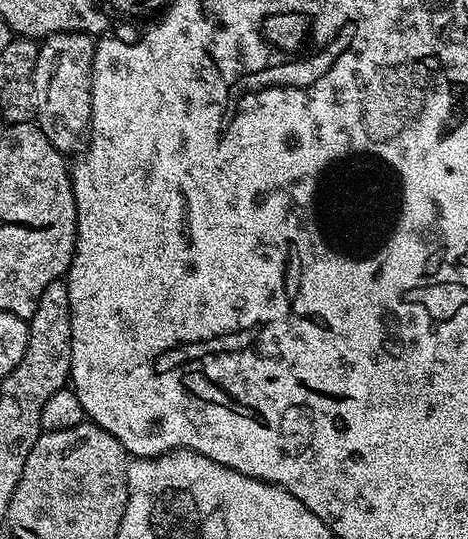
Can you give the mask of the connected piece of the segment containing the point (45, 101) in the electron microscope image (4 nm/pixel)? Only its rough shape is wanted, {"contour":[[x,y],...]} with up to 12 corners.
{"contour":[[41,39],[34,118],[63,152],[90,129],[95,45]]}

